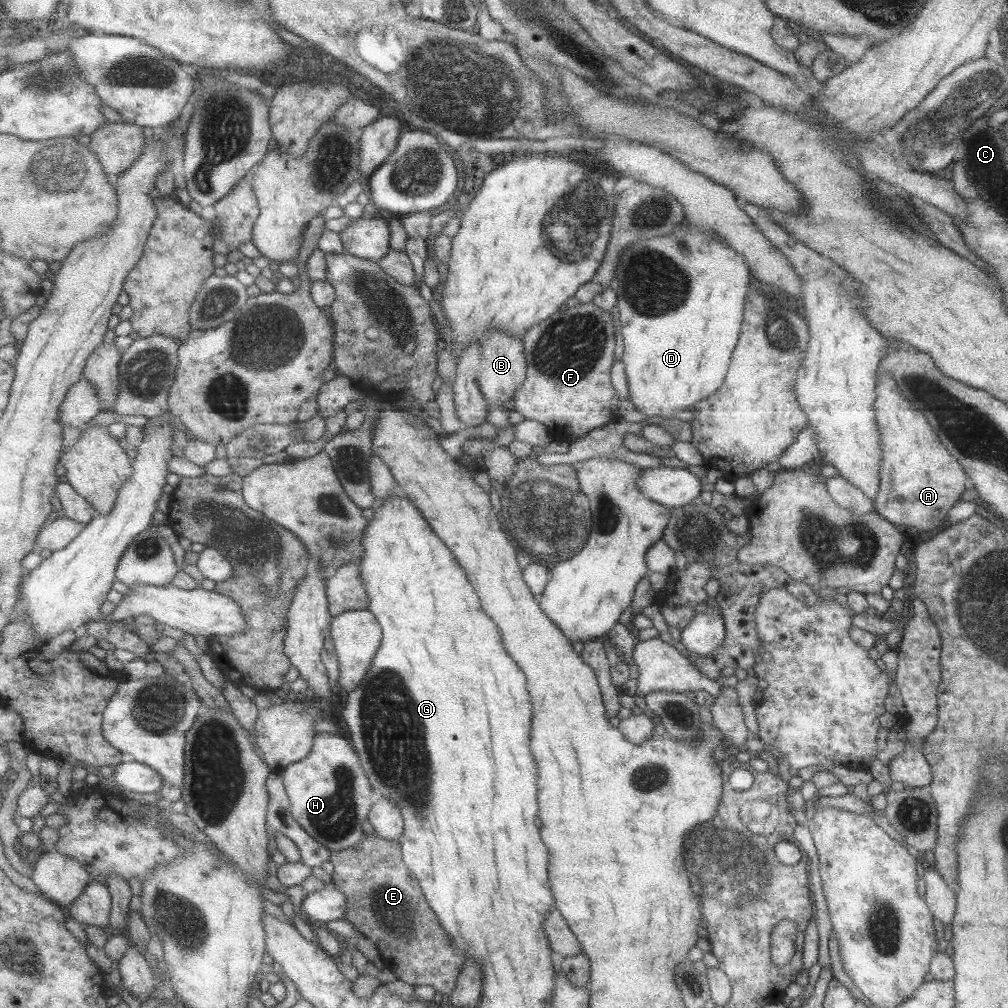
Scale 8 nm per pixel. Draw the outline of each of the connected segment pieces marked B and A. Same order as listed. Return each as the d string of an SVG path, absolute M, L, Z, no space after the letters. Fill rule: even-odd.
M488 332L482 338L476 338L461 354L458 375L453 392L456 416L462 426L481 426L490 416L490 407L494 404L509 405L516 390L526 380L527 358L524 345L519 338L507 336L502 332Z
M886 372L877 376L876 399L872 404L879 431L882 459L879 490L873 500L873 512L891 525L903 525L925 532L943 525L945 515L961 500L968 476L963 467L939 442L922 412L915 410L899 392Z

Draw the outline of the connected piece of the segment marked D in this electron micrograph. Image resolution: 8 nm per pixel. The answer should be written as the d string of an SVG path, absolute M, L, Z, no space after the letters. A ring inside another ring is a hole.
M685 222L679 223L670 234L638 240L621 252L614 278L619 285L616 306L619 312L618 320L621 326L622 342L624 343L621 361L627 381L628 400L633 404L635 411L637 410L645 415L645 419L651 418L651 416L674 418L677 412L690 410L696 402L713 394L723 384L730 363L730 356L738 339L741 312L743 312L745 297L747 296L749 277L747 265L740 254L731 250L728 244L725 244L718 236L714 236L712 232L689 228Z

